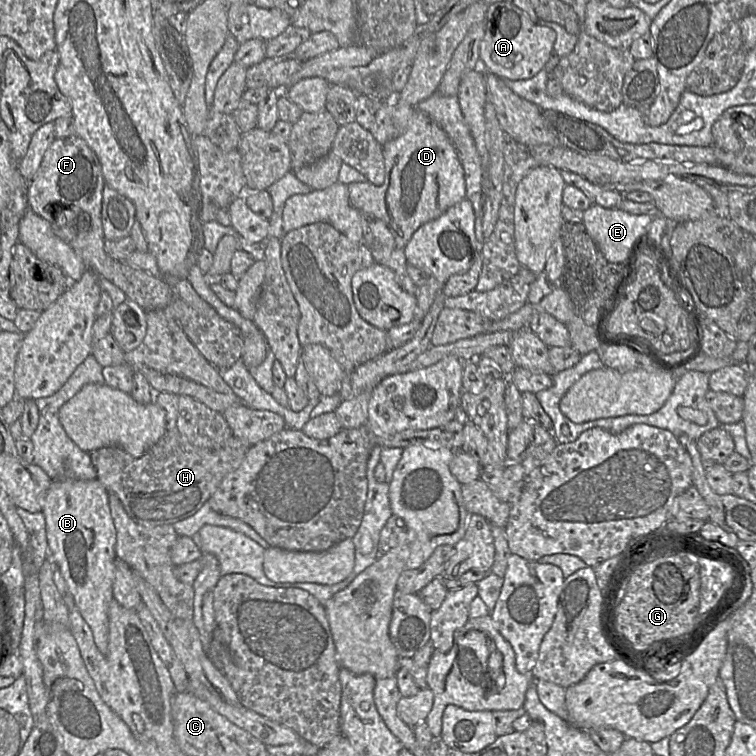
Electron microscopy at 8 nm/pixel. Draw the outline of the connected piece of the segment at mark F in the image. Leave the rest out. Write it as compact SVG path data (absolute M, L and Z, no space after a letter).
M73 135L66 138L55 138L47 148L36 174L32 180L29 181L27 192L28 207L40 217L41 214L45 215L47 211L56 211L55 204L57 204L57 202L70 208L71 211L67 211L66 214L61 214L61 218L54 220L62 220L63 223L66 221L67 223L71 223L72 227L74 227L74 219L77 220L77 235L73 236L69 245L82 260L87 270L92 270L99 277L106 278L112 282L125 293L127 299L133 300L145 311L164 309L174 298L174 291L164 278L155 277L142 269L132 268L127 264L114 260L105 251L105 237L101 218L102 195L105 185L106 182L100 162L94 151L81 137Z

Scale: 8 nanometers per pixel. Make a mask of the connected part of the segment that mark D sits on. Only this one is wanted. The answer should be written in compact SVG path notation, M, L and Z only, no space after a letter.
M397 94L393 99L393 121L401 130L401 135L382 145L385 163L384 183L376 186L367 181L356 182L347 184L347 187L350 204L360 213L382 220L394 237L395 247L404 249L421 225L439 218L465 198L466 183L457 151L445 131L416 107L398 101Z

